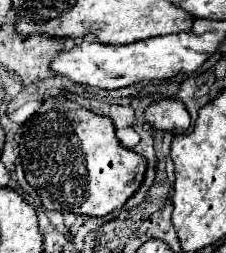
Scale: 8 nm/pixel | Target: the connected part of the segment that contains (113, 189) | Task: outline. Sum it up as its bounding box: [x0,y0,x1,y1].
[18,97,146,217]

